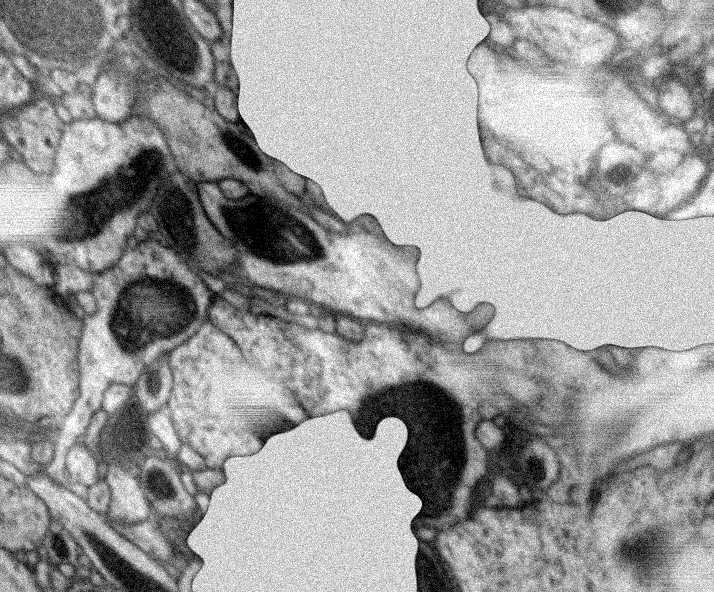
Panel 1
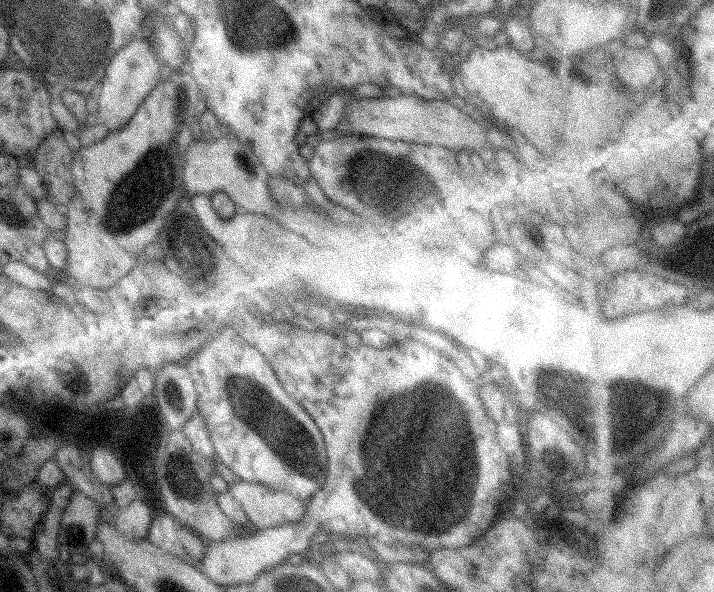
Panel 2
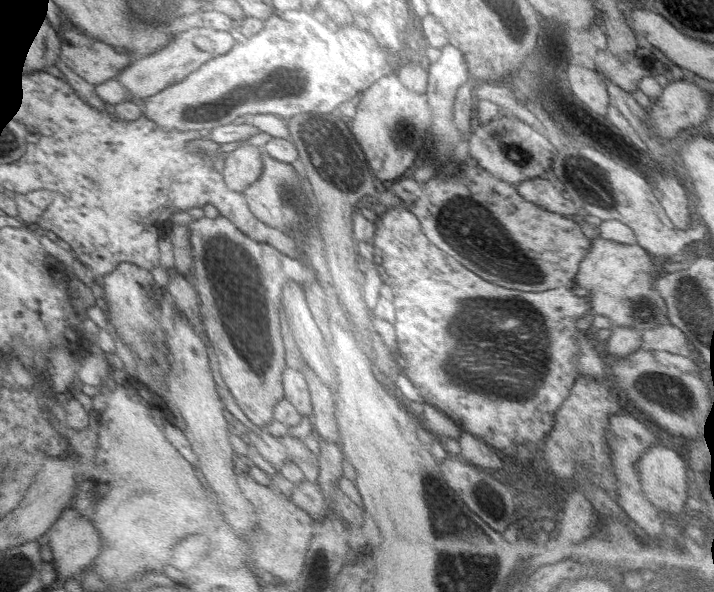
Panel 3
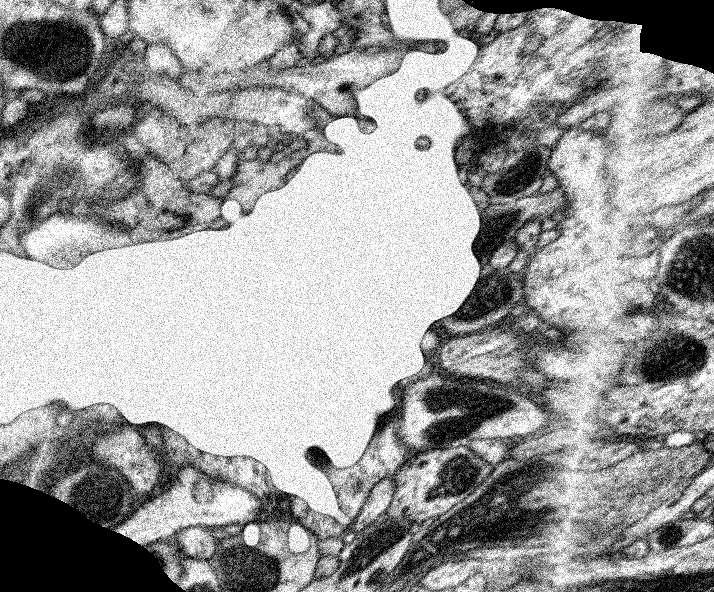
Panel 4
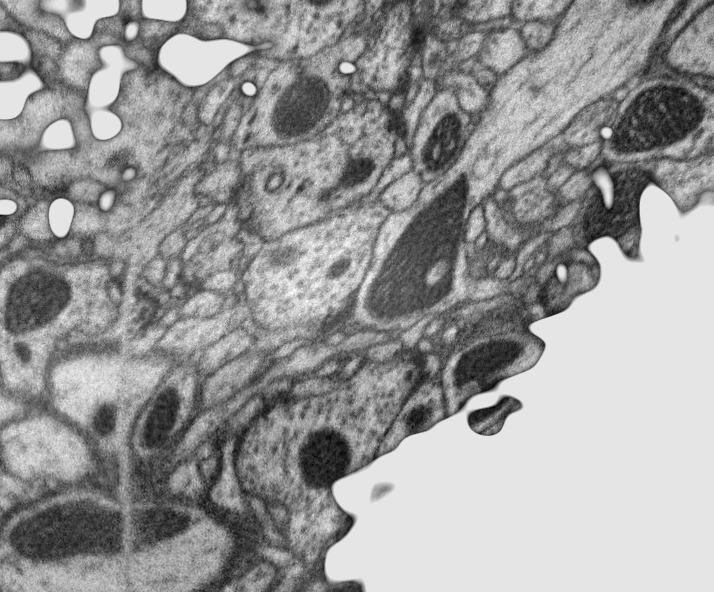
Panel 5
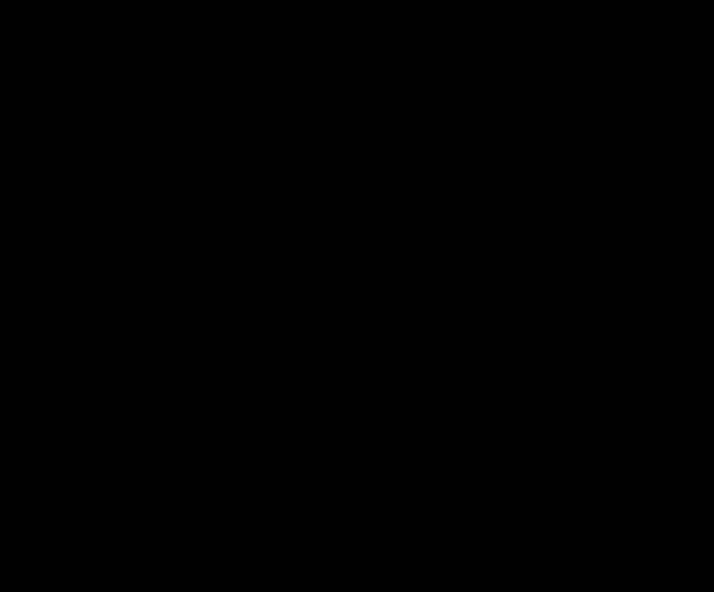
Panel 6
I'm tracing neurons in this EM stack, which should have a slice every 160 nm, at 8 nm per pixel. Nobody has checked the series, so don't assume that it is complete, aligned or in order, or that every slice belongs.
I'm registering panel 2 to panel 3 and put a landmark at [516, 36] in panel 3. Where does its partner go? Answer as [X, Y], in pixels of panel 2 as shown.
[88, 387]

